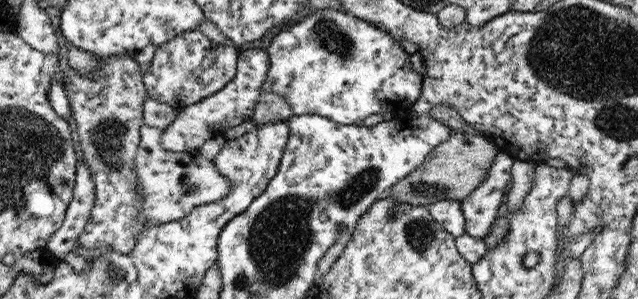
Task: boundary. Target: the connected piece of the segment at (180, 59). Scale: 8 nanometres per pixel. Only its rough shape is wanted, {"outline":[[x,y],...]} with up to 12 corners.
{"outline":[[197,28],[157,46],[148,96],[177,112],[233,80],[239,48]]}

